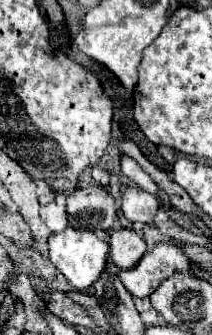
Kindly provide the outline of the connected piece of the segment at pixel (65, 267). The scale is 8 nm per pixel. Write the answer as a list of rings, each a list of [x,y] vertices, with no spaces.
[[[68,227],[62,233],[54,233],[48,237],[48,257],[52,265],[66,277],[66,281],[76,291],[82,291],[100,279],[108,263],[108,243],[102,241],[94,231],[80,231]]]

